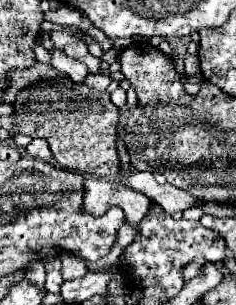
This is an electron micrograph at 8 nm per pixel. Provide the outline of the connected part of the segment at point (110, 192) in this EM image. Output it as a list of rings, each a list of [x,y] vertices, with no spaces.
[[[89,178],[85,182],[85,210],[93,216],[101,216],[109,206],[119,206],[125,210],[127,222],[141,222],[151,208],[147,194],[137,192],[129,186],[119,186],[117,182],[107,182],[99,178]]]

